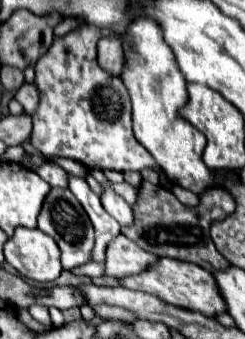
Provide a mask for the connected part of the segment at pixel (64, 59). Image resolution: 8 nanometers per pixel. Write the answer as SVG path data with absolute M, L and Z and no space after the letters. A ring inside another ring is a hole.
M80 26L80 30L72 30L62 38L54 38L48 52L42 58L38 58L34 82L40 90L40 106L32 116L34 130L30 136L30 144L46 158L72 158L76 162L82 162L86 168L118 172L156 168L152 154L134 138L130 98L122 80L104 72L96 62L96 42L100 40L100 36L102 30L94 32L90 26Z

